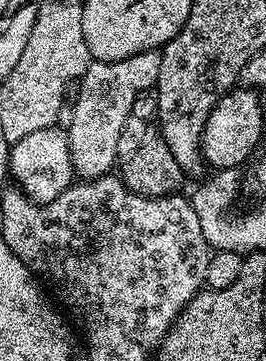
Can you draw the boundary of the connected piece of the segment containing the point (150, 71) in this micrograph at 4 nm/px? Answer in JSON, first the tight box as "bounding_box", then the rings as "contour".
{"bounding_box":[67,50,160,180],"contour":[[[160,50],[144,51],[135,57],[110,63],[90,62],[87,73],[76,88],[77,100],[73,103],[73,116],[67,126],[74,176],[82,180],[98,179],[114,170],[119,159],[117,146],[119,133],[123,133],[123,121],[127,121],[127,113],[131,113],[131,105],[135,105],[135,97],[156,88],[160,72]]]}

